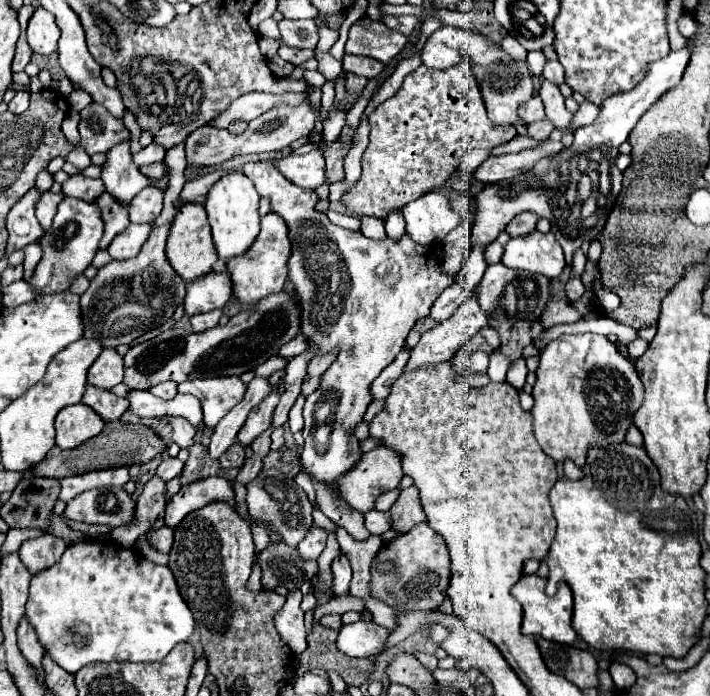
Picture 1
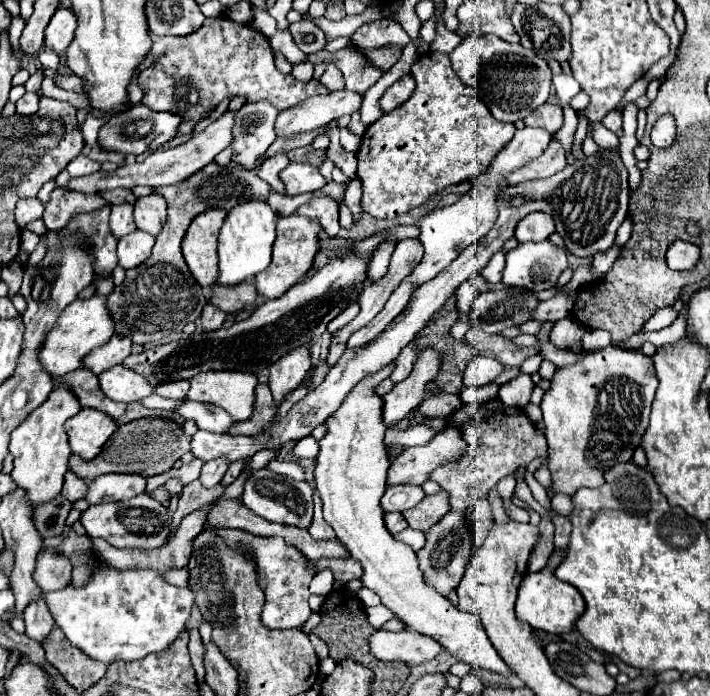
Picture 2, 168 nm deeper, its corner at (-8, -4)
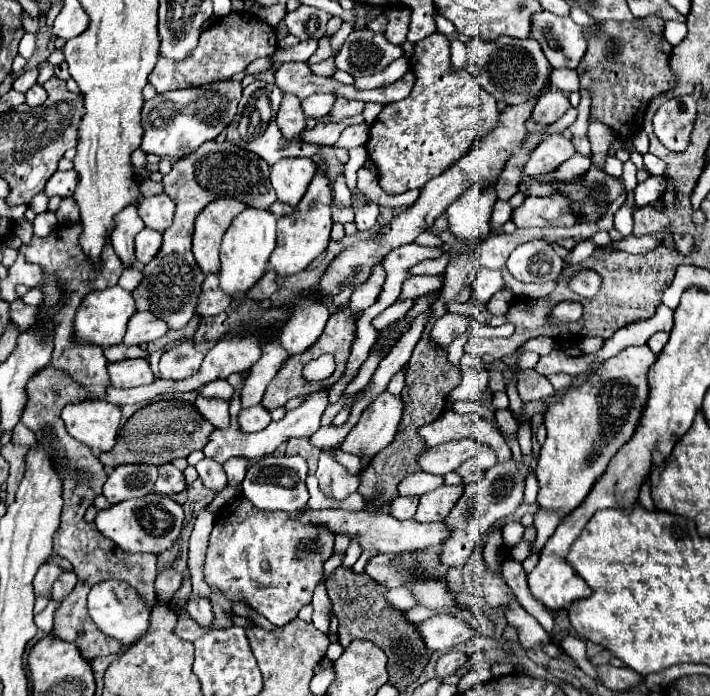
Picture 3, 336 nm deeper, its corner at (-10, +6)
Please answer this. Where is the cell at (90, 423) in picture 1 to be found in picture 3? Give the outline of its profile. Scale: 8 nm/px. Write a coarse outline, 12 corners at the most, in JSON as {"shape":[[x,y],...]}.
{"shape":[[106,400],[62,408],[66,432],[100,452],[116,444],[120,408]]}

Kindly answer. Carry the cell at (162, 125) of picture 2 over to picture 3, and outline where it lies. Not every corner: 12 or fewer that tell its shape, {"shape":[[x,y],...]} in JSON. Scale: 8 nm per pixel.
{"shape":[[240,82],[146,100],[140,150],[190,154],[232,122]]}

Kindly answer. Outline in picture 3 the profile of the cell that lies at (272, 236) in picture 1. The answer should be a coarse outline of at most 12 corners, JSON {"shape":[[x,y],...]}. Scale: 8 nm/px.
{"shape":[[320,174],[290,216],[278,218],[268,264],[302,272],[330,240],[330,186]]}

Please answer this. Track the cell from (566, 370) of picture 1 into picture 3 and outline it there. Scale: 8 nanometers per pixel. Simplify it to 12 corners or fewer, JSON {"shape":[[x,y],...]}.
{"shape":[[628,346],[544,414],[538,504],[562,514],[632,438],[656,354]]}

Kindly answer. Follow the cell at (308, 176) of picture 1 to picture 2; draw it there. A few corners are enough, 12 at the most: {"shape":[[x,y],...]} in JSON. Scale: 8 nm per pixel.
{"shape":[[290,162],[280,172],[286,196],[326,184],[312,164]]}

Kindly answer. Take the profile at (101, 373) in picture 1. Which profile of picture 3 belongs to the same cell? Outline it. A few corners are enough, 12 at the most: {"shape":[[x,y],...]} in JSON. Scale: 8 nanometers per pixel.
{"shape":[[144,358],[112,362],[114,388],[134,388],[156,380]]}

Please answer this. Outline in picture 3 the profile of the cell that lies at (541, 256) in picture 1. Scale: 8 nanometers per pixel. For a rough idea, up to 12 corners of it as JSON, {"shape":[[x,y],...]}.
{"shape":[[520,244],[506,262],[520,282],[556,280],[562,258],[552,244]]}

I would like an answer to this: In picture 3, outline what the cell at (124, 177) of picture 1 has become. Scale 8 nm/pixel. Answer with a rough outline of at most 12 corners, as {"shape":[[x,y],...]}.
{"shape":[[136,204],[114,216],[110,242],[124,264],[134,262],[134,236],[144,228]]}

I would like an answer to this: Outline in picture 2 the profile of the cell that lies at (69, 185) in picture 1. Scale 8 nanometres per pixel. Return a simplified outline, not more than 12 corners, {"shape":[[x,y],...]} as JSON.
{"shape":[[128,188],[104,192],[110,204],[134,204],[138,198]]}

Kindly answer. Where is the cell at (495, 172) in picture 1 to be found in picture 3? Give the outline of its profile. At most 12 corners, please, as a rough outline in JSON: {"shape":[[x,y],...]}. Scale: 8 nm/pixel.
{"shape":[[552,134],[530,154],[524,176],[554,172],[574,154],[562,134]]}

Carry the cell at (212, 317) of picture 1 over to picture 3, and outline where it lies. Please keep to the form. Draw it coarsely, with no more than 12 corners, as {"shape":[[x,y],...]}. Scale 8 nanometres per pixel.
{"shape":[[208,274],[202,284],[198,314],[216,316],[232,298],[222,292],[218,276]]}

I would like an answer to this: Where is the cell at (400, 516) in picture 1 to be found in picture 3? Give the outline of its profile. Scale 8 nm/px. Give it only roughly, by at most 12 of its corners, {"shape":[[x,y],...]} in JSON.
{"shape":[[462,484],[420,496],[414,520],[442,522],[462,496]]}

